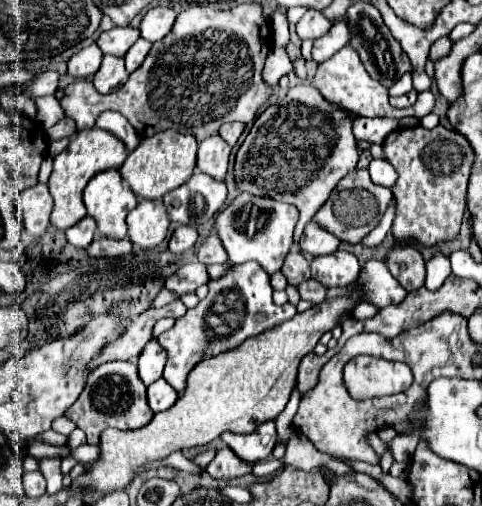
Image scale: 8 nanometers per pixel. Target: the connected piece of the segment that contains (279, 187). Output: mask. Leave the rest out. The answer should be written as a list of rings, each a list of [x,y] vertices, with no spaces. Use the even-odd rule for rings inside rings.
[[[310,83],[290,87],[286,97],[270,105],[264,113],[254,119],[250,133],[236,153],[234,177],[240,191],[258,197],[270,197],[298,207],[300,219],[294,229],[294,243],[300,241],[304,225],[316,215],[316,211],[326,203],[334,187],[356,169],[358,149],[352,135],[354,113],[342,113],[332,109],[332,105],[320,95]],[[280,167],[288,167],[290,173],[302,169],[308,171],[304,179],[296,179],[296,187],[290,187]]]

